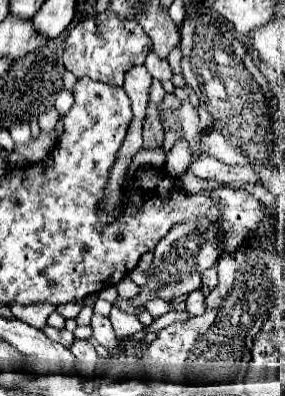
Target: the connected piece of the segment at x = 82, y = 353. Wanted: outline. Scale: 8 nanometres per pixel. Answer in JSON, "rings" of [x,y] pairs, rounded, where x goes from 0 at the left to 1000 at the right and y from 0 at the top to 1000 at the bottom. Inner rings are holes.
{"rings":[[[260,856],[246,886],[267,902],[267,937],[274,937],[274,947],[288,947],[288,952],[330,947],[330,932],[337,932],[337,917],[344,917],[344,896],[337,896],[330,871],[316,861]]]}

